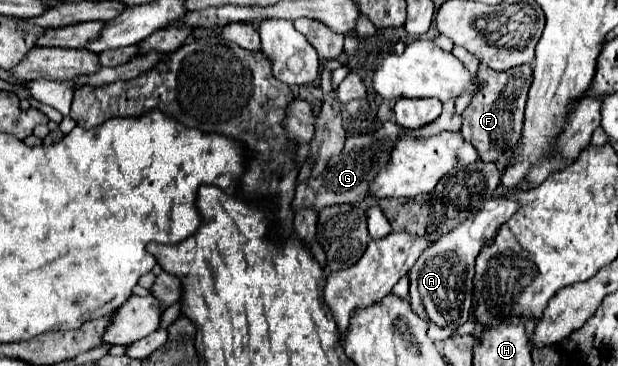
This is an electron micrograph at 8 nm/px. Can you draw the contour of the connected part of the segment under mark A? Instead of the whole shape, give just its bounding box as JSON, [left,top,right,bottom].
[410,199,518,341]

